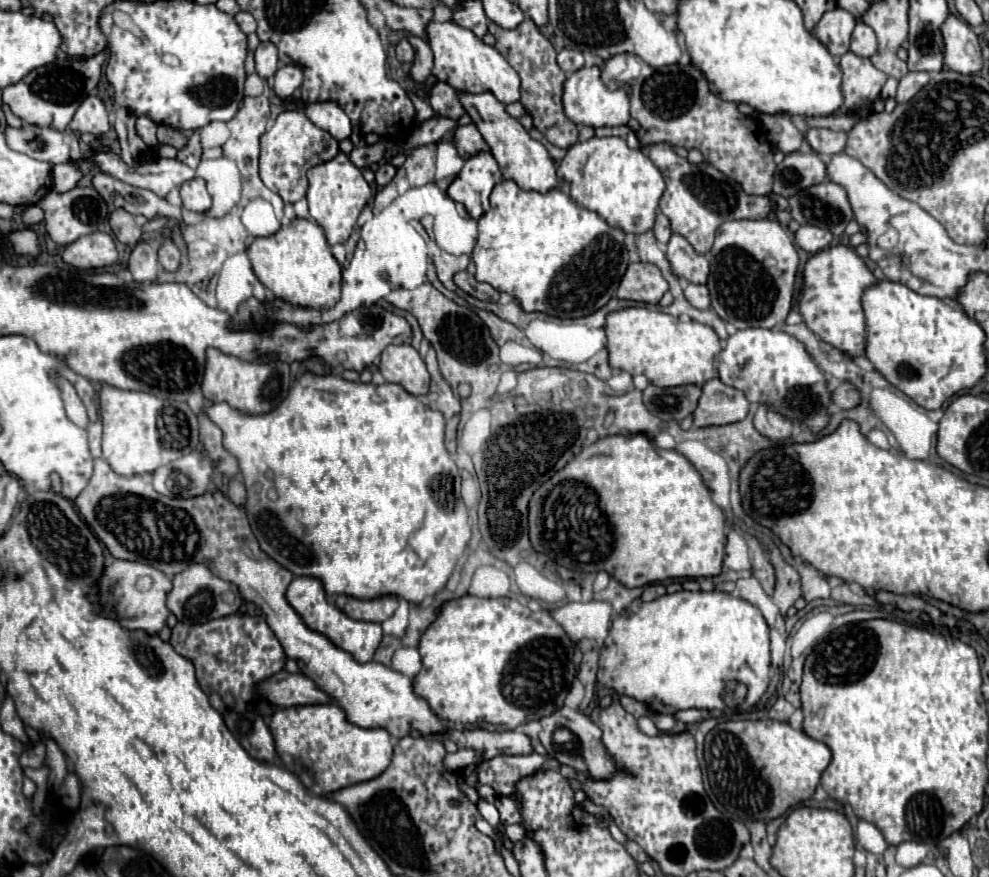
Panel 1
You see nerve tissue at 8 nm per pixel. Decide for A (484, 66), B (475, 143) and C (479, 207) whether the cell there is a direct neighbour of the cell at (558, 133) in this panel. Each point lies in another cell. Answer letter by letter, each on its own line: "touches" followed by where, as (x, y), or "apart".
A: touches (513, 69)
B: apart
C: apart

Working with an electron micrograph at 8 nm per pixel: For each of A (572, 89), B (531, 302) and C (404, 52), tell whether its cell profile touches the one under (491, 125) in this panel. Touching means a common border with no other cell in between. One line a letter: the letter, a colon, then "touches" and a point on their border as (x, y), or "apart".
A: apart
B: touches (532, 189)
C: apart

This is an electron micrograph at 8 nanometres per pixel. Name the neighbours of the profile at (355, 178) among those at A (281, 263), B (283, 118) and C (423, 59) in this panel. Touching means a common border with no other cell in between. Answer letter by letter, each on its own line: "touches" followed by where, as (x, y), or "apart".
A: touches (323, 231)
B: touches (315, 166)
C: apart

